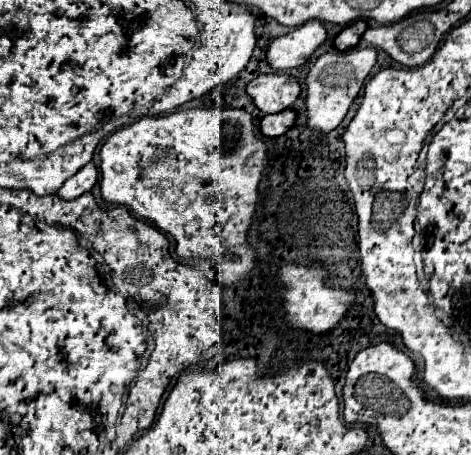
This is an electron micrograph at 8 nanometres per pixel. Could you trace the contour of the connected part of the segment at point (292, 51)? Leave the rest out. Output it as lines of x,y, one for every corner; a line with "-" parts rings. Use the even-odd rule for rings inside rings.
305,22
293,32
271,42
267,50
267,62
277,70
301,66
321,44
325,44
325,40
327,28
321,22

